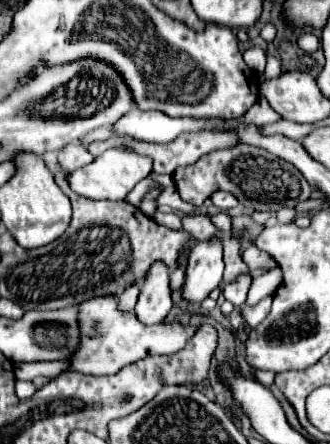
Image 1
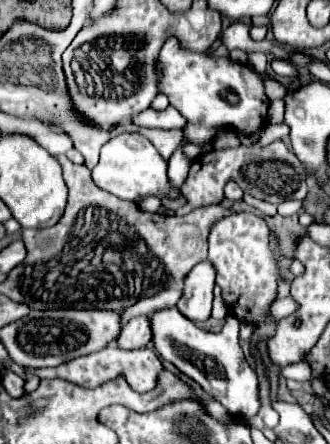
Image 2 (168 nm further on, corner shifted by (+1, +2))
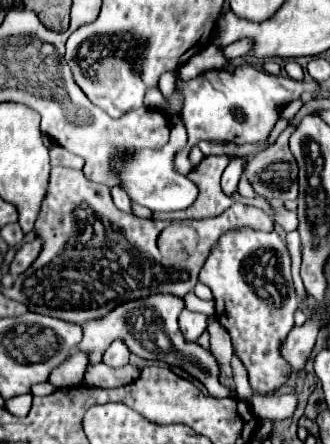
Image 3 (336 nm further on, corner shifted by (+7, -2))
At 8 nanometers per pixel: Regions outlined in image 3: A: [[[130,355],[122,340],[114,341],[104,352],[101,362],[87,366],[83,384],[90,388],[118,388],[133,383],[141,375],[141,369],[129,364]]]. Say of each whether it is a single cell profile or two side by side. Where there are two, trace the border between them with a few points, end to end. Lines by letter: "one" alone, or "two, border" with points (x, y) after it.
A: two, border (101, 362), (114, 367), (128, 364)

